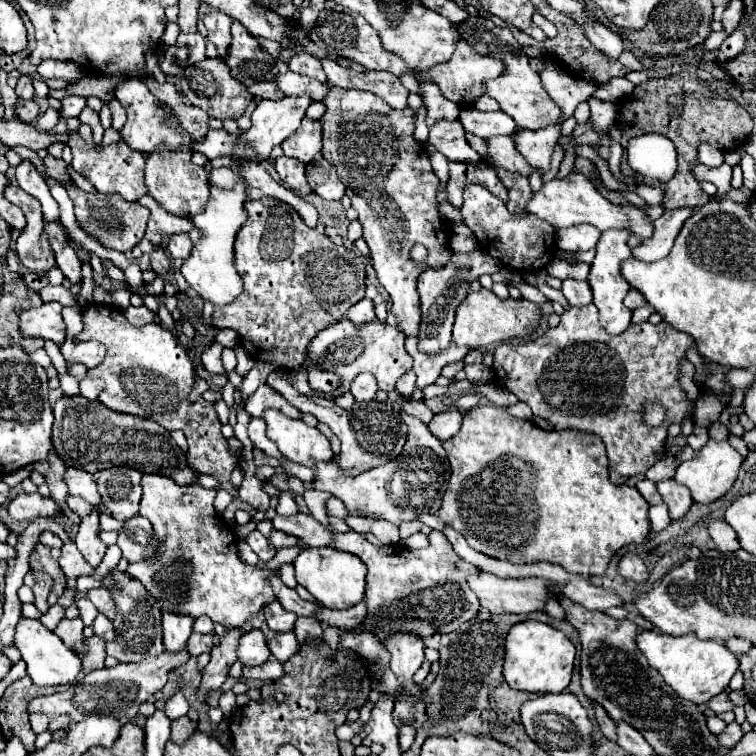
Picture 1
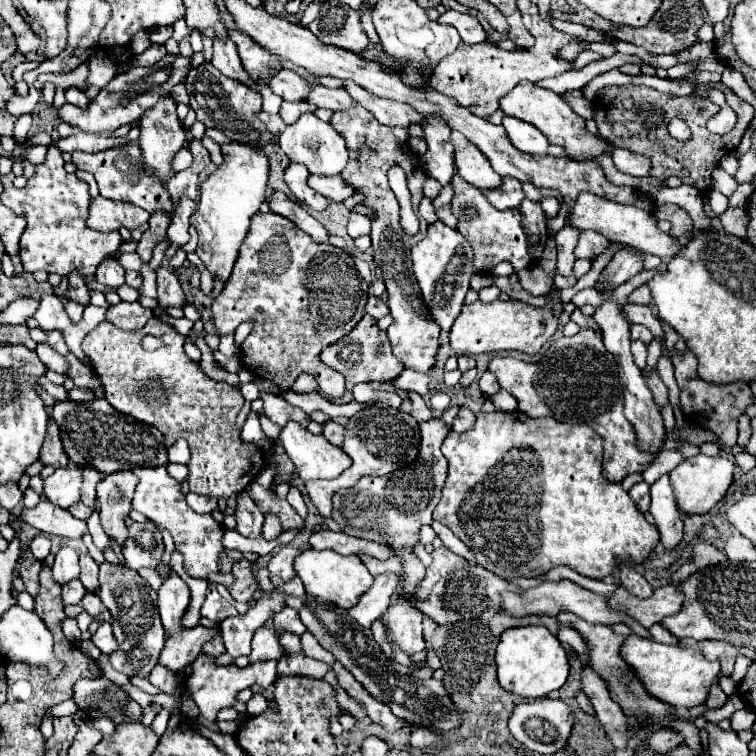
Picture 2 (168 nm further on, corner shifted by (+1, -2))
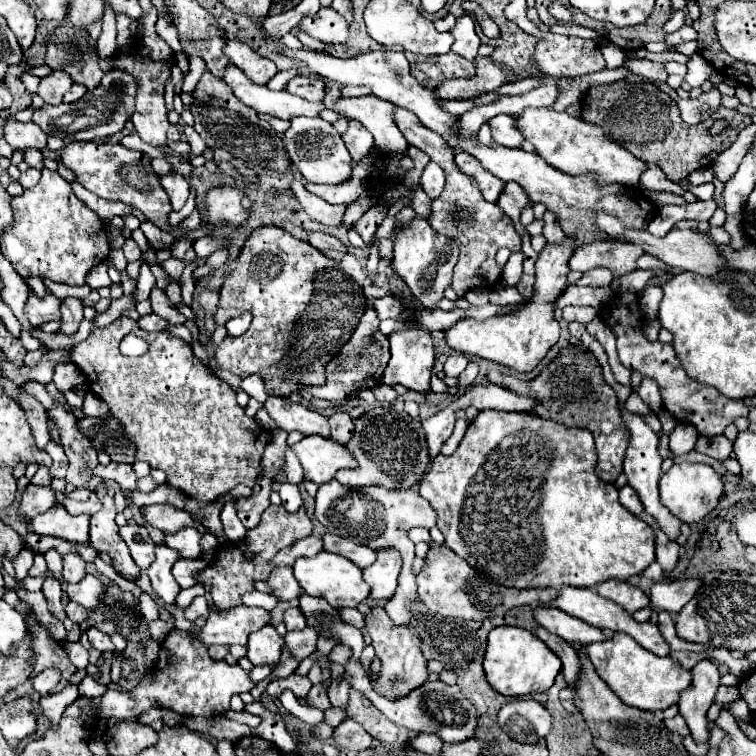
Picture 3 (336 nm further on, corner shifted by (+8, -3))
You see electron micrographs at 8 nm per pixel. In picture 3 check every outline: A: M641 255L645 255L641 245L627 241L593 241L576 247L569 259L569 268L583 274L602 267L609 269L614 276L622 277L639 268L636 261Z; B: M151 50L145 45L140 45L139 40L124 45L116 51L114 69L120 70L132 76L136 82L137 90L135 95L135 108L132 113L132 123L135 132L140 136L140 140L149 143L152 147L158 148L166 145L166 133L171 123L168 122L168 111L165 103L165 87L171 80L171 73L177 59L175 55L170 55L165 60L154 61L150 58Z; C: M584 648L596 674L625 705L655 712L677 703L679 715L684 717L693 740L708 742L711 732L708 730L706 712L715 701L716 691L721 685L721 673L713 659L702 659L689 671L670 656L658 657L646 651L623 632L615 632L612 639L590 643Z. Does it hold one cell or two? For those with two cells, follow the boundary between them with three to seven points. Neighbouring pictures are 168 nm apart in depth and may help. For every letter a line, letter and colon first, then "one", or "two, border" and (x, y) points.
A: one
B: one
C: two, border (691, 671), (691, 682), (678, 694), (677, 702)

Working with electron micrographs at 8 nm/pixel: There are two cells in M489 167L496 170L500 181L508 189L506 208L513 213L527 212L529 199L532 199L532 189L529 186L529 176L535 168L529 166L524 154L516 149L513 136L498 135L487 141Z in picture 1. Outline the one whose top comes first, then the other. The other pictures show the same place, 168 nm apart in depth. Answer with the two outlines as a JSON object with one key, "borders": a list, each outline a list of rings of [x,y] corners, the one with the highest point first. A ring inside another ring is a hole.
{"borders":[[[[498,135],[487,141],[487,152],[489,162],[493,165],[516,172],[529,178],[534,173],[535,168],[529,166],[524,154],[516,149],[513,136]]],[[[489,162],[489,167],[496,170],[505,189],[508,189],[508,200],[505,202],[506,208],[513,213],[527,212],[526,207],[533,194],[529,186],[529,178],[497,167],[491,162]]]]}

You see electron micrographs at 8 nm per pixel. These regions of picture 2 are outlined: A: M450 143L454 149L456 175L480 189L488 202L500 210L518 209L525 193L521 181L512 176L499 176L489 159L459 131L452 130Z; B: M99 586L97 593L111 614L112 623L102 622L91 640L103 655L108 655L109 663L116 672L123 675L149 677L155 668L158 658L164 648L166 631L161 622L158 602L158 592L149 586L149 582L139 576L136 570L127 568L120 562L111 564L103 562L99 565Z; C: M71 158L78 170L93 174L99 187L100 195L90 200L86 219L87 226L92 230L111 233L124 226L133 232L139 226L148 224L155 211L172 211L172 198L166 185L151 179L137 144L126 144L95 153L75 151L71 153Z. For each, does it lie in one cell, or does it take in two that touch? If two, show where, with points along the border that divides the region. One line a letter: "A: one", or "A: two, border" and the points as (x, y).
A: two, border (502, 176), (501, 182), (496, 187), (483, 188), (481, 190)
B: two, border (112, 623), (111, 630), (117, 647), (107, 654)
C: two, border (100, 195), (108, 199), (126, 201), (138, 205), (152, 214)

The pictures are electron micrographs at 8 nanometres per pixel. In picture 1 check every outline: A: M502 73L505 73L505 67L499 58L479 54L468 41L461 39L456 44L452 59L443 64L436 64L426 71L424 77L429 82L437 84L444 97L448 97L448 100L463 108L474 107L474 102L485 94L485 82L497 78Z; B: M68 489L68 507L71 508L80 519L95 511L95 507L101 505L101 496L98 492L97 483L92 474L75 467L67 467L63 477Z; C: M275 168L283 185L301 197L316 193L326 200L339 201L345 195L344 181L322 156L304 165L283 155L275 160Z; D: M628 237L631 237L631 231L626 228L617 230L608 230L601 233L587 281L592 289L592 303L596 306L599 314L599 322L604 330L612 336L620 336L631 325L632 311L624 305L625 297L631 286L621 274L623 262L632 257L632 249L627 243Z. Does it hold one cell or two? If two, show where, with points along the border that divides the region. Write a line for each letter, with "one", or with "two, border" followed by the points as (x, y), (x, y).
A: one
B: two, border (69, 495), (82, 497), (95, 506)
C: two, border (306, 165), (305, 178), (313, 192)
D: one

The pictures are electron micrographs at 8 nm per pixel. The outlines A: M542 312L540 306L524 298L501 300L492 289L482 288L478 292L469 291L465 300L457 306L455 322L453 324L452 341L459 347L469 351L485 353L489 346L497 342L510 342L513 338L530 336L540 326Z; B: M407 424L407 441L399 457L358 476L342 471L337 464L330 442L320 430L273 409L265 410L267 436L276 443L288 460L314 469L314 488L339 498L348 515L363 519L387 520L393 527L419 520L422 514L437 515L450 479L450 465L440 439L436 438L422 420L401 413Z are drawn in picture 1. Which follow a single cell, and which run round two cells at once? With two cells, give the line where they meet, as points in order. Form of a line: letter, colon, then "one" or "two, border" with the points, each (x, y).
A: one
B: two, border (335, 460), (317, 461), (314, 464), (314, 469)

